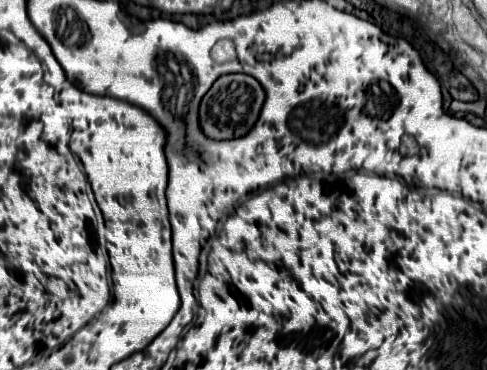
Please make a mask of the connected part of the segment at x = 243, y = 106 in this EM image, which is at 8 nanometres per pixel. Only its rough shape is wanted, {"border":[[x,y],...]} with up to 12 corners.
{"border":[[248,74],[220,76],[198,108],[210,140],[246,136],[266,92]]}

